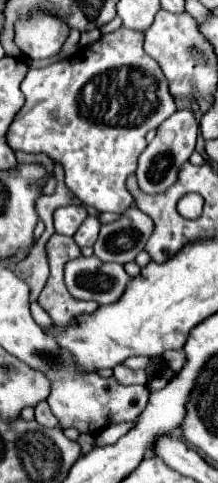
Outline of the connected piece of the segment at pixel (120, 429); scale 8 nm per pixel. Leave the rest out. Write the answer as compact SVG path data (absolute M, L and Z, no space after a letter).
M135 421L131 423L115 423L103 429L103 433L99 433L95 437L95 445L111 445L115 443L119 437L123 437L127 431L131 431L131 427L135 427Z

